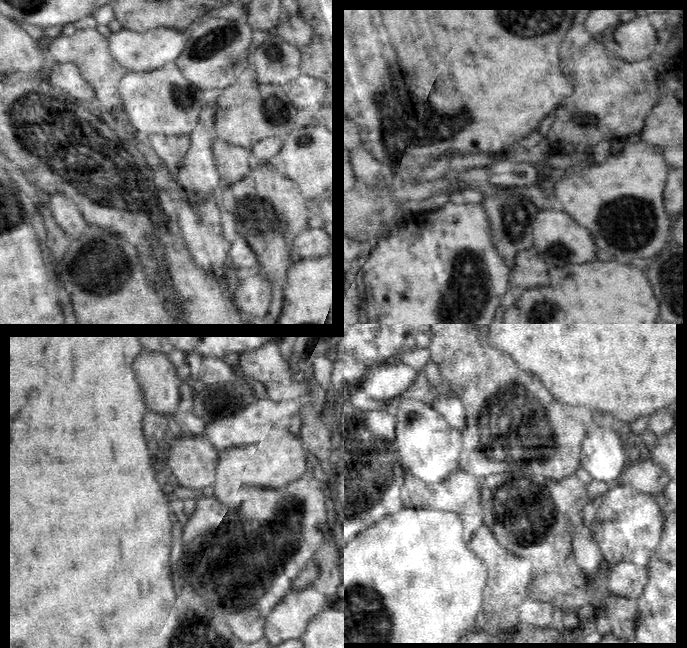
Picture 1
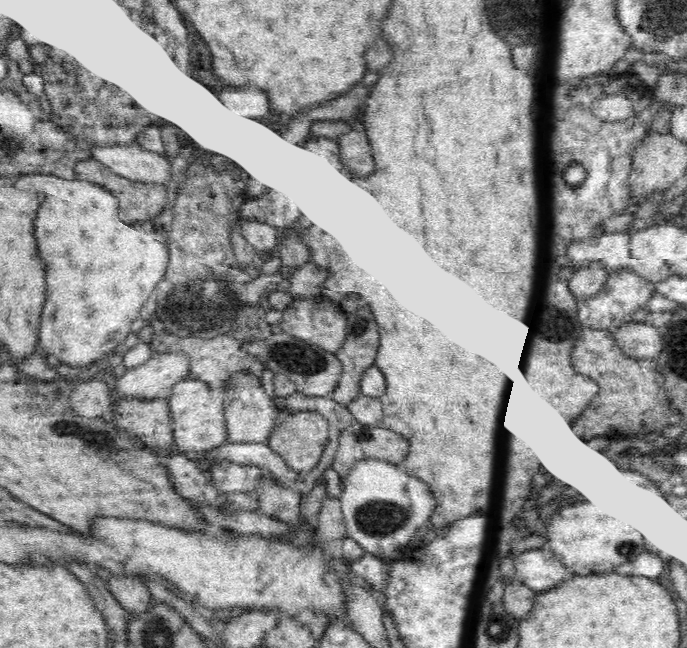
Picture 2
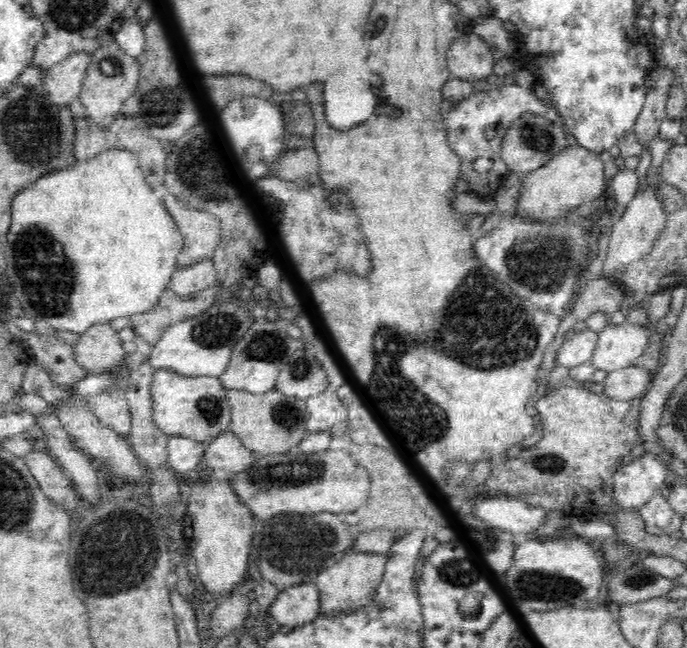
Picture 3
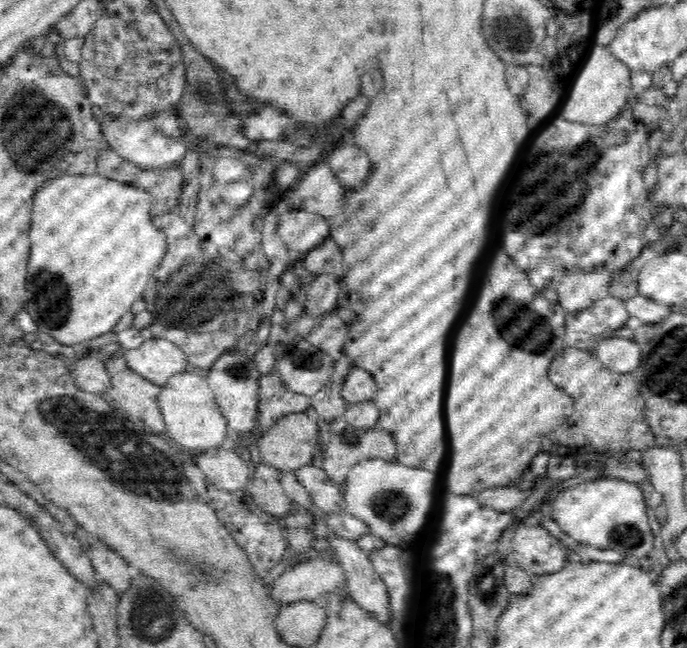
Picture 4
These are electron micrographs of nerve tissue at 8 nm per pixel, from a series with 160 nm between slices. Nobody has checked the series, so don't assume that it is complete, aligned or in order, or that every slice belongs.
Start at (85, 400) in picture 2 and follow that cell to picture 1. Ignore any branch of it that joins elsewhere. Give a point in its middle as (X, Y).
(66, 76)

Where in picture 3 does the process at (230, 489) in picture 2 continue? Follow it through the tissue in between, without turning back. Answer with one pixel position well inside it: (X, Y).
(185, 455)

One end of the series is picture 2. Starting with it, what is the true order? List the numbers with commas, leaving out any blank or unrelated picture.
2, 4, 1, 3

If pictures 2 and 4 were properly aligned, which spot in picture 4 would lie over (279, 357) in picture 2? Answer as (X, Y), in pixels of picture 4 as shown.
(271, 353)

